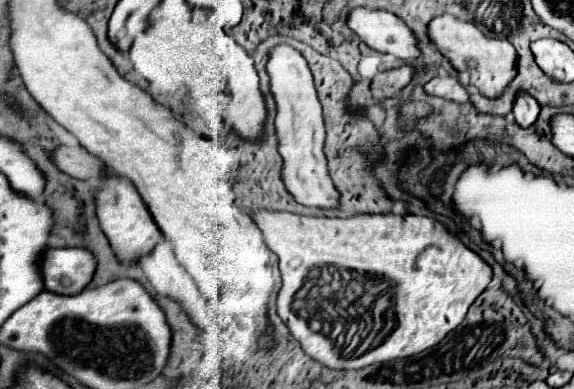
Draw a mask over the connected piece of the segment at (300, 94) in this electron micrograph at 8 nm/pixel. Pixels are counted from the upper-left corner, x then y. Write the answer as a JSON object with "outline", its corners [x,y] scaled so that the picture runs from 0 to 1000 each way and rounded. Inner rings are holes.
{"outline":[[[479,116],[469,131],[469,157],[462,177],[469,193],[469,234],[483,270],[479,337],[486,352],[486,393],[493,404],[490,455],[500,491],[514,506],[517,522],[531,532],[587,537],[594,496],[580,476],[577,450],[570,440],[570,404],[563,393],[563,368],[566,368],[563,290],[535,157],[510,121]]]}

